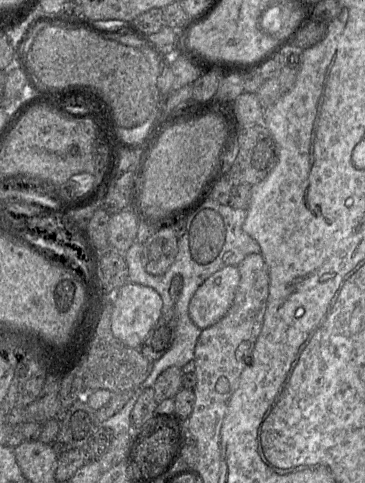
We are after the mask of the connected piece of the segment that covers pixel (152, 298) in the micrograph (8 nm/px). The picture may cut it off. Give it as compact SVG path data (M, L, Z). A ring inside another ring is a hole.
M126 282L112 297L111 331L124 345L139 348L162 314L162 298L151 287Z

